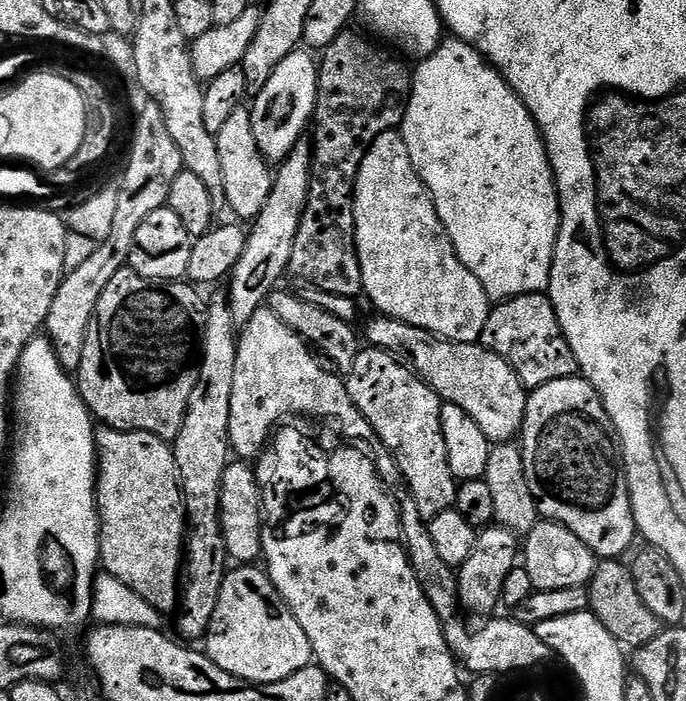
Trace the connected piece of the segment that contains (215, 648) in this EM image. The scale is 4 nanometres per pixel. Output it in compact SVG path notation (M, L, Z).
M236 566L224 577L207 644L206 654L218 667L251 684L282 682L314 660L306 630L260 566Z

